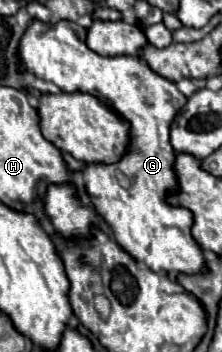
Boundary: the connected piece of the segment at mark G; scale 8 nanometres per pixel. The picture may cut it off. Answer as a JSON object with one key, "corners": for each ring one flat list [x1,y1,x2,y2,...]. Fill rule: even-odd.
{"corners":[[32,20,30,26,24,30,22,38,20,38,20,46,18,46,18,62,22,66,24,72,30,72,34,74,36,78,40,80,46,80,46,82,54,82,62,92,88,92,88,94,94,94,98,96,106,106,110,106,116,114,120,114,128,124,130,124,130,150,126,150,126,154,114,164,86,164,84,168,84,184,86,184,86,192,90,196,90,202,94,204,96,212,104,218,104,222,108,224,108,228,112,230,114,234,114,240,136,260,136,262,144,262,150,270,154,272,166,272,166,274,204,274,206,272,206,260,202,256,202,250,200,246,194,242,190,230,192,230,192,212,182,208,182,206,172,206,166,202,166,196,168,194,176,194,178,192,178,178,174,178,174,148,170,146,170,136,168,136,168,130,170,130,170,124,178,112,178,108,182,108,186,104,186,96,176,88,174,82,162,78,160,74,156,74,154,70,150,70,150,66,146,66,146,62,142,62,140,58,136,56,100,56,96,52,92,52,88,46,86,46,86,28,84,26,78,26,76,22,70,22,70,20,60,20,56,24,46,24,46,22,40,22,40,20]]}

